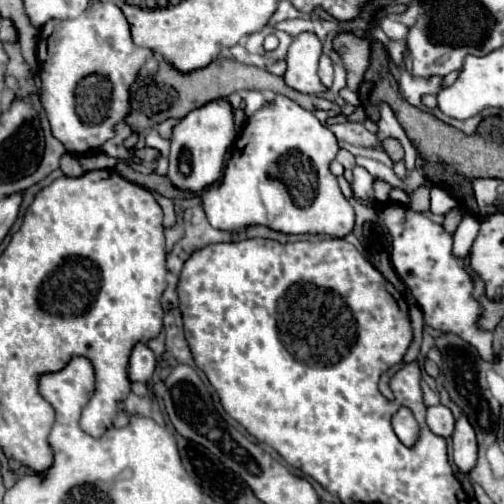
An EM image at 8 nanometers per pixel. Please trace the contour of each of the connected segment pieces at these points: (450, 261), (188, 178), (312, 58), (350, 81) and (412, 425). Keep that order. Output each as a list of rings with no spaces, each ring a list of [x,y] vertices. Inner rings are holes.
[[[395,202],[385,206],[375,206],[379,222],[383,222],[393,238],[393,250],[391,250],[391,262],[401,276],[401,280],[409,286],[411,294],[415,296],[425,324],[441,330],[441,332],[453,332],[473,344],[481,358],[495,360],[491,342],[493,332],[481,330],[477,326],[477,320],[481,318],[481,304],[473,298],[473,278],[465,268],[465,260],[453,256],[453,234],[447,232],[441,224],[431,222],[421,212],[411,210],[409,206],[399,206]]]
[[[215,100],[205,104],[203,108],[191,110],[175,128],[171,136],[171,152],[169,152],[169,182],[187,192],[201,192],[207,186],[219,182],[223,174],[223,156],[229,144],[233,142],[231,136],[235,134],[233,128],[233,112],[227,100]]]
[[[303,32],[299,34],[287,52],[287,70],[283,74],[283,80],[287,86],[291,86],[297,92],[303,94],[319,94],[327,92],[329,88],[323,86],[317,74],[317,62],[321,56],[321,42],[315,34]]]
[[[339,32],[333,38],[333,46],[347,68],[347,88],[357,92],[363,74],[369,68],[369,56],[371,56],[371,52],[365,52],[365,38],[357,38],[351,32]]]
[[[399,408],[395,414],[393,414],[393,430],[397,434],[397,438],[405,444],[405,446],[415,446],[417,438],[419,438],[419,424],[415,420],[415,416],[411,414],[409,408]]]

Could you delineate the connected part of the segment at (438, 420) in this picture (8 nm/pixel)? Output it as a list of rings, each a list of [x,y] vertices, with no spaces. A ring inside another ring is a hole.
[[[441,404],[439,406],[431,406],[431,408],[427,408],[427,426],[437,436],[449,438],[453,434],[453,428],[455,428],[455,418],[453,418],[449,408],[445,408]]]

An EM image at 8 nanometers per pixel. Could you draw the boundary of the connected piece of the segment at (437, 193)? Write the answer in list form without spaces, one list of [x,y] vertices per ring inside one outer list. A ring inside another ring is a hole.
[[[431,188],[431,212],[433,214],[447,214],[451,208],[459,208],[459,204],[441,188]]]

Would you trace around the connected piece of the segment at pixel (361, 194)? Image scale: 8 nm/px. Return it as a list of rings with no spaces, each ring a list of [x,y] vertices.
[[[355,166],[355,170],[353,170],[353,180],[349,182],[349,186],[351,186],[353,196],[355,196],[357,202],[361,202],[361,204],[365,204],[365,206],[373,206],[373,204],[371,204],[373,176],[371,176],[365,168]]]

